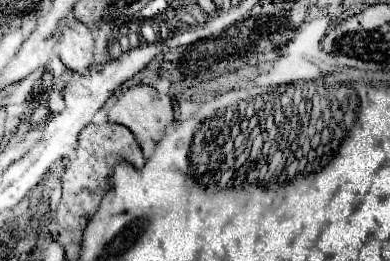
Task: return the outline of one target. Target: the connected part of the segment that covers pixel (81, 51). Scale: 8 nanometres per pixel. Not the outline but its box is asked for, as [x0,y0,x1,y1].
[58,21,94,75]

